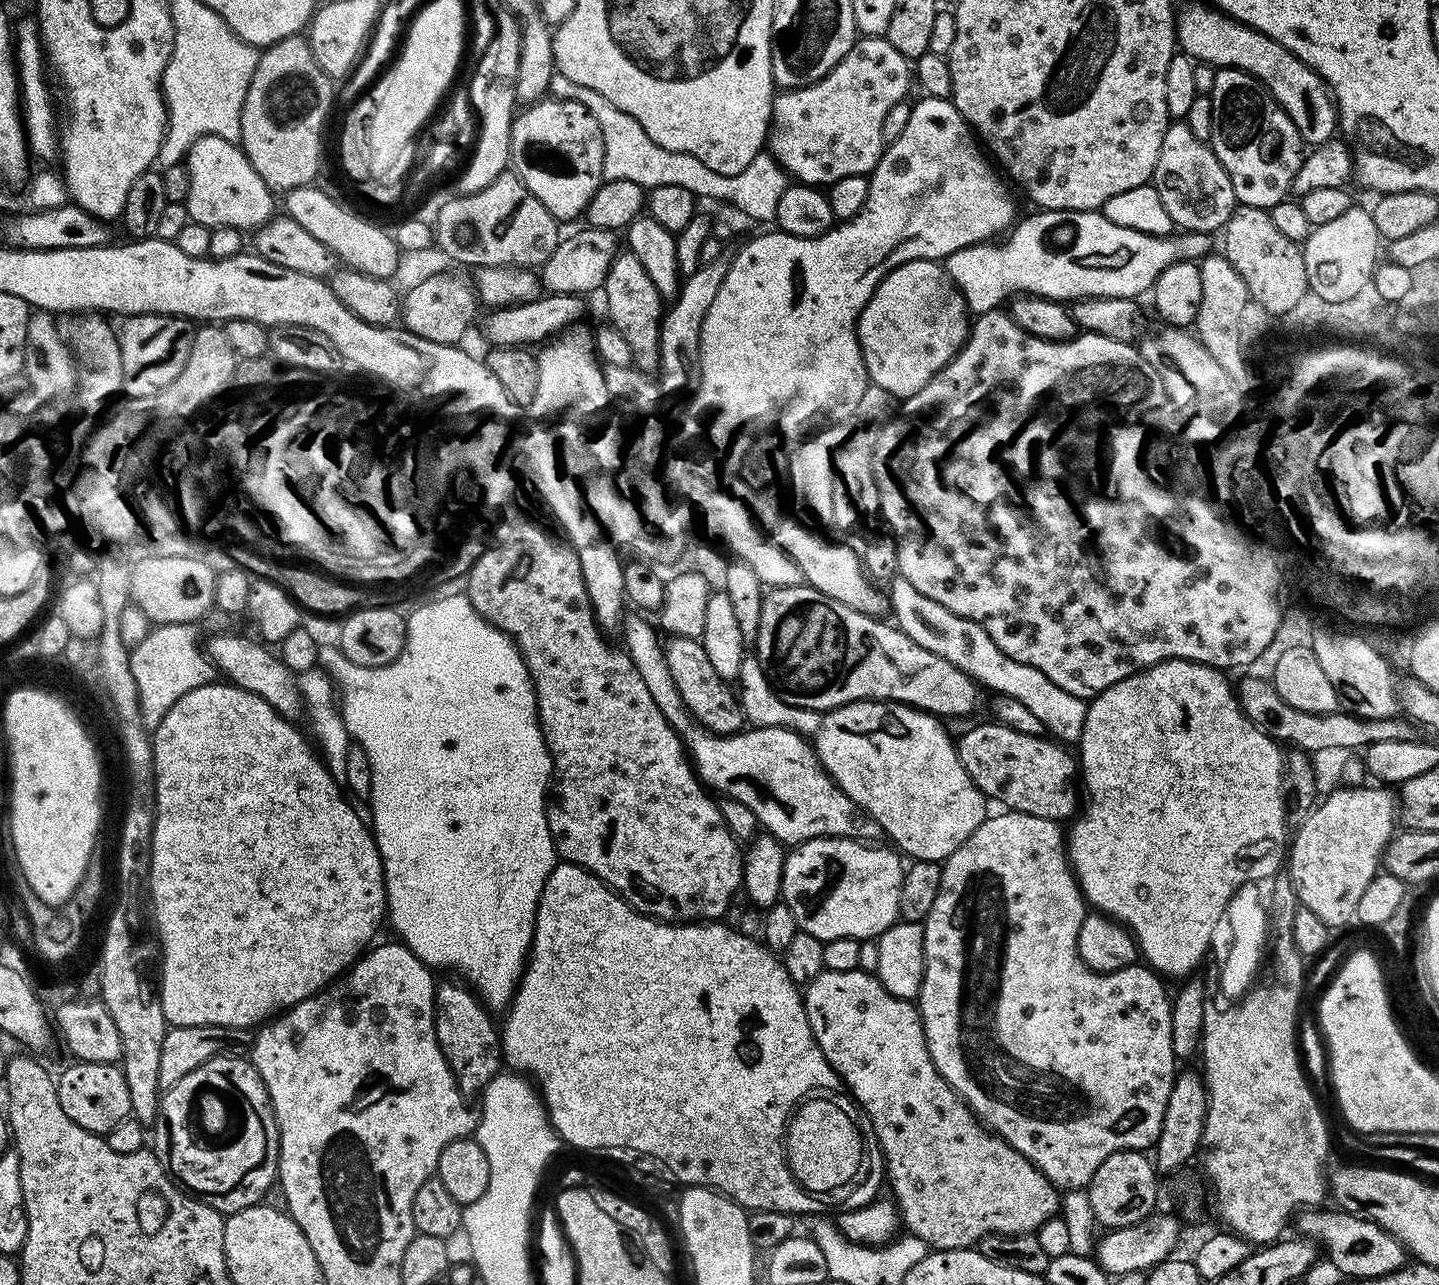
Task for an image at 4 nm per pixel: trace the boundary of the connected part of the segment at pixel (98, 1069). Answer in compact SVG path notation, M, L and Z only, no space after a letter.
M72 1062L55 1081L58 1102L66 1110L66 1118L74 1118L78 1126L97 1134L107 1134L118 1122L129 1119L131 1113L130 1093L126 1078L116 1064L86 1064Z

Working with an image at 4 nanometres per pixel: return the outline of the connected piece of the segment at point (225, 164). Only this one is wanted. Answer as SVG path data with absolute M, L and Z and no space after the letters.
M203 136L192 143L186 157L188 169L188 219L207 228L239 228L255 230L272 219L272 189L262 182L258 170L250 166L239 143Z

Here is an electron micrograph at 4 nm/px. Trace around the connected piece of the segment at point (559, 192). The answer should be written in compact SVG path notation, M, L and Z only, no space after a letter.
M555 98L537 100L523 111L512 122L510 157L511 167L520 177L521 185L557 222L583 217L590 198L594 198L605 181L604 143L598 118L594 118L582 102Z

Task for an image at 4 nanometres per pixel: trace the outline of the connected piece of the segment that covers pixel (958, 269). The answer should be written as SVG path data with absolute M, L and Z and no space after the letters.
M1036 210L1033 213L1021 224L1019 221L999 242L972 244L944 257L942 267L964 295L969 313L983 314L999 309L1017 294L1059 302L1086 300L1089 296L1140 298L1151 289L1166 266L1179 260L1200 262L1214 248L1209 233L1151 236L1126 230L1126 226L1114 226L1100 210Z

